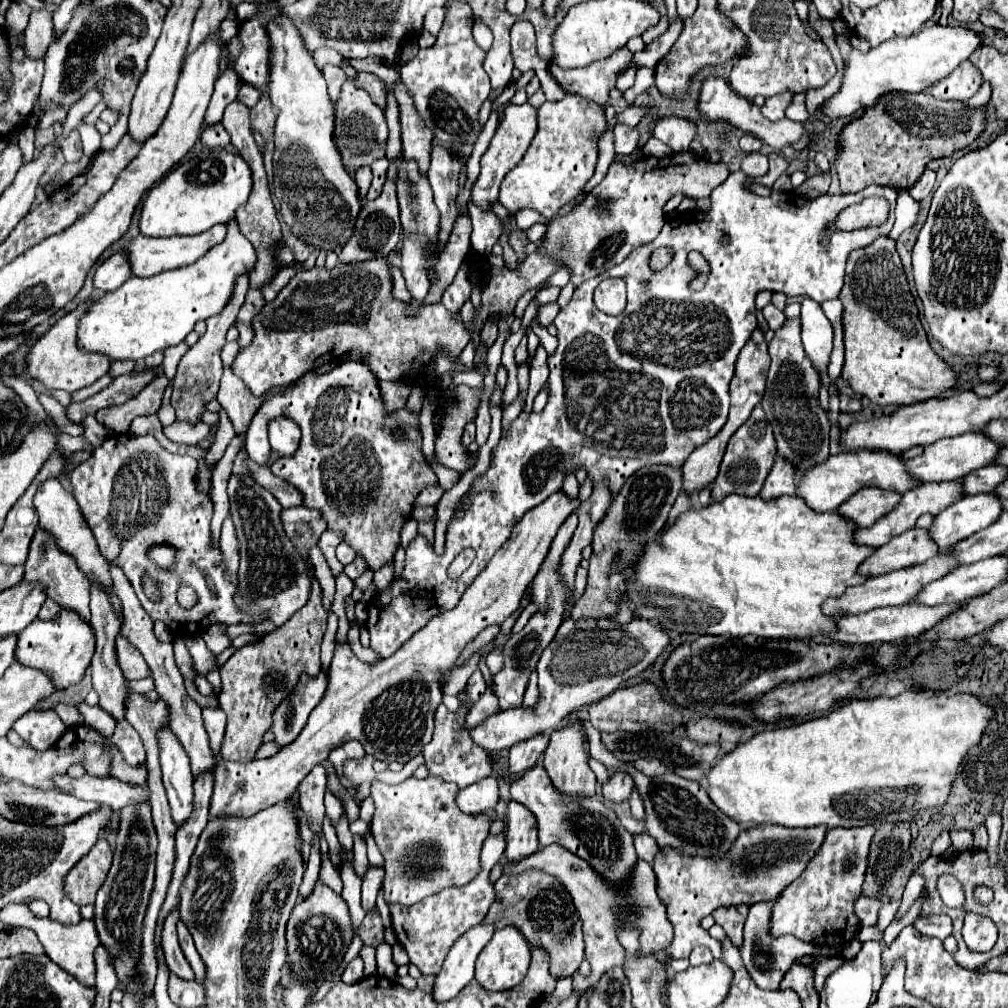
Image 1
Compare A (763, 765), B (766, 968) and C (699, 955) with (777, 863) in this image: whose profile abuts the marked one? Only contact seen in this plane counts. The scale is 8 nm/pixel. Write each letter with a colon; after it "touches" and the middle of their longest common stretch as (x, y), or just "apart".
A: touches (790, 826)
B: touches (763, 900)
C: touches (705, 947)

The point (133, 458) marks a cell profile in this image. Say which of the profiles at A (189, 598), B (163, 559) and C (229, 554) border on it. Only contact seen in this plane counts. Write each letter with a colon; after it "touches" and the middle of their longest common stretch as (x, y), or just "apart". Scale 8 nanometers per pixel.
A: touches (193, 589)
B: touches (155, 562)
C: touches (221, 558)

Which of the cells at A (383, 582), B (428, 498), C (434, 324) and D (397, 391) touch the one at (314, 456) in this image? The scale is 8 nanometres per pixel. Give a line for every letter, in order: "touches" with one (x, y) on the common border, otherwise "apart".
A: touches (383, 565)
B: touches (422, 491)
C: touches (369, 368)
D: touches (384, 401)

